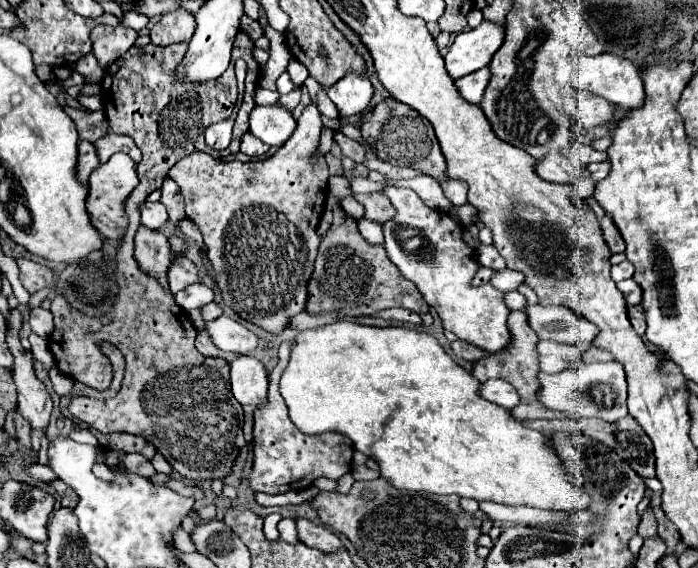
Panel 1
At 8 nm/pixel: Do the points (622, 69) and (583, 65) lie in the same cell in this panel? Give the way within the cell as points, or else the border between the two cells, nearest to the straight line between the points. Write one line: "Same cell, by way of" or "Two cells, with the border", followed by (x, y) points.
Same cell, by way of (602, 61)

